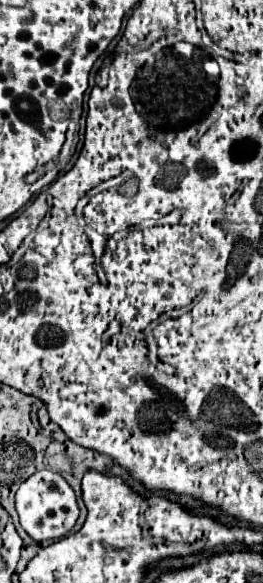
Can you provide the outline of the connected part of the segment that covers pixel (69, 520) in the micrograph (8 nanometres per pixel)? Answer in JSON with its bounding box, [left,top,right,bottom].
[16,471,80,541]

